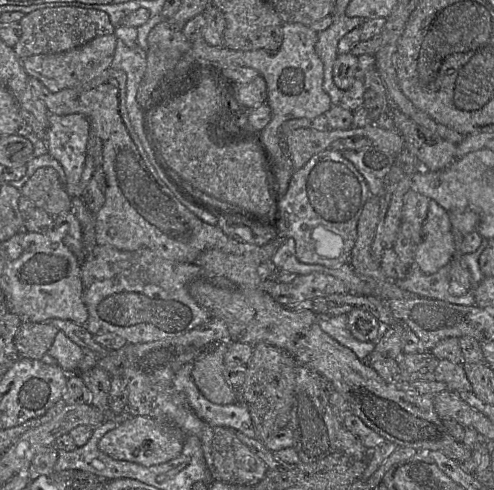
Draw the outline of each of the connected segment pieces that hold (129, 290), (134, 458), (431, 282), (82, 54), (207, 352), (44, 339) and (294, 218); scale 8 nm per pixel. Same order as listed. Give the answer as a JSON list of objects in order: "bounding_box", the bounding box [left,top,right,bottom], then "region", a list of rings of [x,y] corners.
[{"bounding_box":[81,245,211,344],"region":[[[97,245],[81,263],[83,301],[89,313],[85,328],[93,336],[114,333],[127,344],[178,337],[211,319],[188,291],[189,284],[202,277],[203,269],[196,263],[170,261],[148,248],[122,251]]]},{"bounding_box":[98,416,185,467],"region":[[[144,416],[128,417],[99,440],[98,449],[114,460],[150,467],[178,457],[182,452],[185,436],[178,427],[167,421]]]},{"bounding_box":[395,262,475,306],"region":[[[413,262],[403,279],[396,280],[395,284],[402,290],[418,296],[437,299],[455,305],[473,306],[475,299],[473,291],[462,296],[453,296],[449,292],[450,263],[437,273],[426,275]]]},{"bounding_box":[22,34,117,93],"region":[[[113,34],[98,36],[82,46],[58,54],[38,54],[22,59],[29,77],[37,78],[52,93],[79,87],[107,70],[113,60],[117,38]]]},{"bounding_box":[192,341,239,405],"region":[[[230,341],[202,350],[193,361],[192,379],[200,393],[213,404],[227,405],[239,401],[238,392],[230,388],[224,377],[224,355]]]},{"bounding_box":[14,322,58,360],"region":[[[22,322],[14,337],[19,358],[41,360],[48,353],[58,332],[49,323]]]},{"bounding_box":[278,149,371,268],"region":[[[326,149],[313,155],[300,169],[294,170],[287,192],[279,202],[278,234],[282,239],[293,238],[299,262],[338,268],[350,262],[357,239],[357,226],[363,207],[371,193],[365,178],[342,155],[342,151]]]}]

